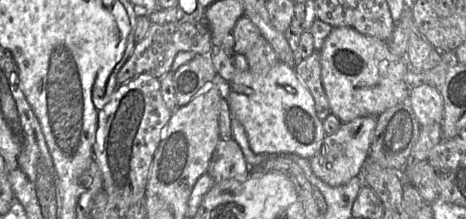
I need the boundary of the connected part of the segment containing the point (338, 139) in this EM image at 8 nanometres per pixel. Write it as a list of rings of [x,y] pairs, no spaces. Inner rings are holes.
[[[376,116],[358,117],[348,123],[342,123],[334,134],[326,135],[319,151],[310,159],[314,174],[332,187],[346,184],[360,175],[369,156],[376,125]]]

